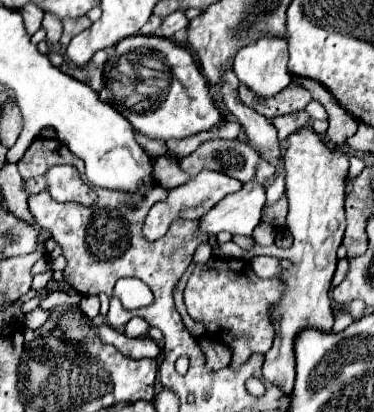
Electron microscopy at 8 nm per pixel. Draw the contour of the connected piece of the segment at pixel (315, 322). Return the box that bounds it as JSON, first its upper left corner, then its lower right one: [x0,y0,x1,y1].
[213,127,349,395]

